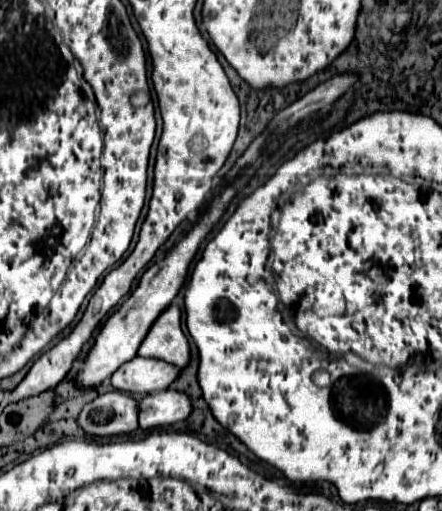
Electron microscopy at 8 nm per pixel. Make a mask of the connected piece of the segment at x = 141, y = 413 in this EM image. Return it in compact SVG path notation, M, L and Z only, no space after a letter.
M162 390L138 400L138 424L140 428L168 426L186 420L192 406L186 394L174 390Z

